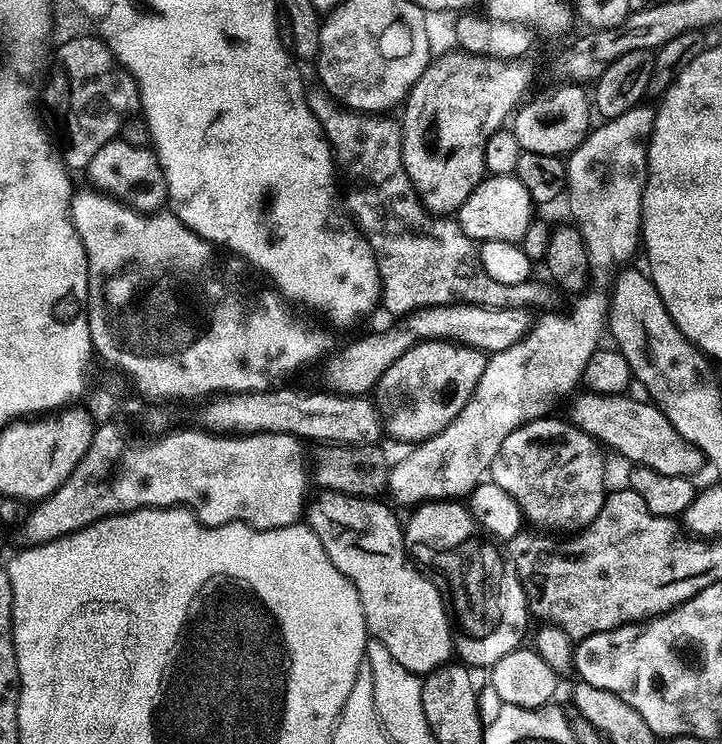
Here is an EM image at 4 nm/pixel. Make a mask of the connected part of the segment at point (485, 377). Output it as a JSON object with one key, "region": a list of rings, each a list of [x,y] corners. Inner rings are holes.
{"region":[[[590,286],[585,287],[573,300],[572,308],[566,312],[548,312],[541,319],[540,317],[533,323],[527,335],[519,340],[518,343],[500,351],[491,353],[487,362],[486,370],[483,371],[482,378],[479,379],[478,386],[475,387],[474,394],[471,395],[466,406],[458,413],[458,415],[445,427],[439,434],[432,436],[430,439],[421,441],[404,460],[396,463],[389,469],[389,491],[392,492],[395,500],[406,505],[406,508],[415,506],[419,503],[425,503],[430,500],[440,499],[459,499],[467,497],[479,485],[483,478],[489,473],[491,464],[494,458],[497,457],[498,450],[501,449],[502,442],[511,434],[516,428],[530,421],[543,419],[549,412],[550,404],[556,396],[560,396],[566,392],[571,393],[572,389],[578,382],[581,383],[583,374],[591,356],[599,349],[601,345],[600,338],[604,335],[607,321],[608,321],[608,301],[610,296],[602,296],[598,292],[593,292]]]}

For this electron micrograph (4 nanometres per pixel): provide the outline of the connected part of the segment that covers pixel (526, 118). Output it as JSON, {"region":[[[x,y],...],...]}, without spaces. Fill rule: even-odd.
{"region":[[[560,82],[554,87],[557,88],[538,93],[533,100],[525,99],[517,107],[510,127],[523,151],[564,158],[579,147],[590,131],[590,96],[579,83]]]}

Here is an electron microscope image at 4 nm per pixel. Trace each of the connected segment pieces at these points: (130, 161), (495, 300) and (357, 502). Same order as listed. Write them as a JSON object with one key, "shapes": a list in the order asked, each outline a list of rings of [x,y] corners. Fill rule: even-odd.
{"shapes":[[[[117,138],[106,142],[94,158],[90,158],[86,175],[93,180],[95,187],[102,192],[115,196],[127,207],[137,210],[160,210],[165,207],[168,187],[162,166],[151,147],[130,146]]],[[[308,86],[304,90],[304,101],[320,121],[320,128],[328,145],[332,147],[332,159],[335,167],[344,175],[344,184],[348,193],[343,193],[342,200],[348,203],[347,215],[356,219],[355,227],[371,248],[376,260],[376,269],[380,275],[379,303],[392,316],[407,317],[419,313],[421,309],[445,307],[448,304],[476,304],[486,308],[526,308],[535,309],[532,300],[508,300],[508,284],[494,282],[480,261],[477,241],[472,240],[460,229],[459,219],[449,218],[444,214],[433,214],[420,203],[415,188],[406,174],[406,166],[400,149],[402,124],[399,119],[387,120],[384,114],[359,114],[345,110],[337,104],[323,88]]],[[[321,491],[320,500],[313,499],[306,508],[306,523],[322,542],[324,552],[334,566],[360,591],[362,614],[369,633],[406,670],[427,674],[443,668],[454,656],[454,629],[444,607],[444,599],[435,583],[417,565],[404,547],[404,530],[399,520],[379,499],[364,499],[346,493]]]]}

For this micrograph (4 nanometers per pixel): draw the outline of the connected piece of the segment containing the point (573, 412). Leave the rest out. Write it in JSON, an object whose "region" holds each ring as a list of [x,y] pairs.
{"region":[[[584,390],[581,396],[571,397],[572,405],[566,413],[567,419],[575,428],[580,428],[599,440],[605,449],[617,452],[629,460],[629,465],[649,468],[658,474],[671,476],[695,477],[700,467],[705,467],[706,461],[702,453],[660,413],[660,409],[651,402],[634,402],[627,394],[604,395],[594,391]]]}

